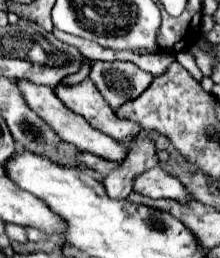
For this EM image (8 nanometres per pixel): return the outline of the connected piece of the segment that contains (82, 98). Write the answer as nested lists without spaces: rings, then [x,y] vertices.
[[[90,78],[78,84],[64,84],[60,82],[56,88],[56,96],[76,114],[84,116],[96,130],[108,134],[114,140],[130,140],[140,128],[130,122],[122,120],[114,114],[114,110],[104,102],[96,86]]]

